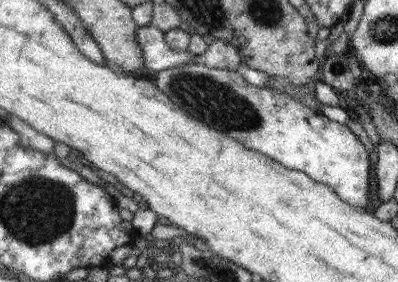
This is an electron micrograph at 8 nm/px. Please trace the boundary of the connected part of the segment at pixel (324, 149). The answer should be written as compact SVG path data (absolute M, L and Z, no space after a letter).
M195 63L167 68L149 76L179 108L185 108L214 130L287 168L307 173L315 181L334 189L355 208L369 206L369 152L347 124L330 120L301 100L277 93L273 88L255 86L236 71Z

